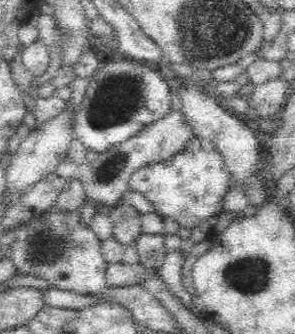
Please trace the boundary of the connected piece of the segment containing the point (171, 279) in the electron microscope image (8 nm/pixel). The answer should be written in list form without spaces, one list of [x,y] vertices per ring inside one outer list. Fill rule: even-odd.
[[[181,250],[167,251],[162,264],[159,264],[159,269],[156,271],[165,282],[166,287],[182,302],[182,305],[191,309],[195,297],[185,290],[180,278],[181,270],[187,260],[184,255],[185,253],[182,253]]]

